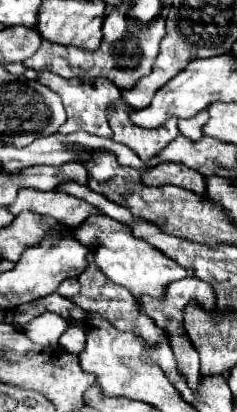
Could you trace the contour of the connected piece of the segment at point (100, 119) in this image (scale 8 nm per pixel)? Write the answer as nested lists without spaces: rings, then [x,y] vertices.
[[[42,72],[38,80],[46,88],[54,90],[64,102],[68,120],[60,128],[60,134],[72,134],[72,132],[84,130],[84,132],[96,134],[96,136],[112,136],[112,128],[108,124],[108,112],[120,100],[120,90],[116,86],[112,86],[112,82],[108,82],[106,78],[98,78],[96,82],[80,82],[78,78],[66,80],[66,78],[60,78],[56,74],[48,74],[48,72]]]

